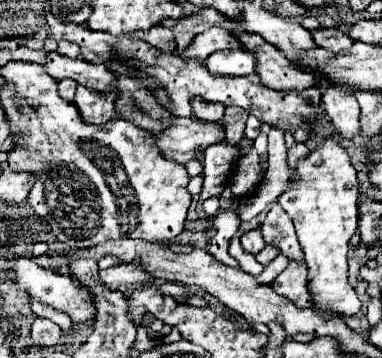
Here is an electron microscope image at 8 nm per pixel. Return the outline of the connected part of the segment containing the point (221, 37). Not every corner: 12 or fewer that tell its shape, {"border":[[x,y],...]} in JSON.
{"border":[[222,28],[198,34],[182,60],[206,60],[212,52],[240,48]]}

